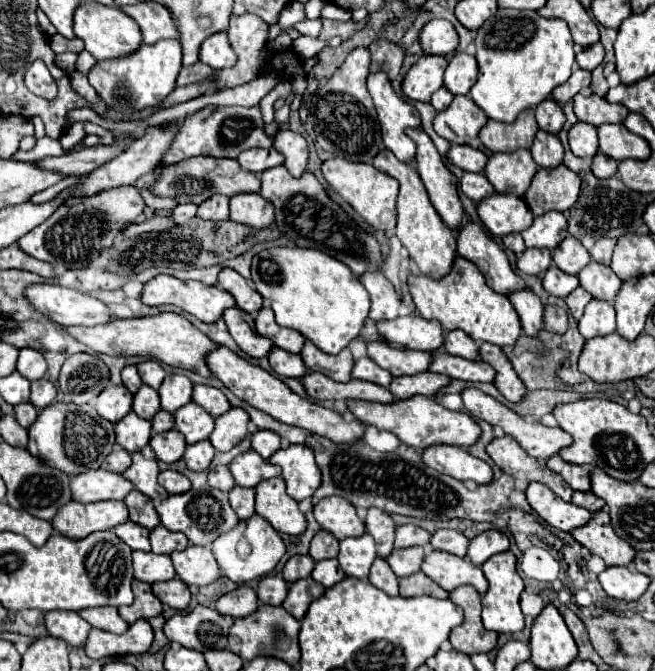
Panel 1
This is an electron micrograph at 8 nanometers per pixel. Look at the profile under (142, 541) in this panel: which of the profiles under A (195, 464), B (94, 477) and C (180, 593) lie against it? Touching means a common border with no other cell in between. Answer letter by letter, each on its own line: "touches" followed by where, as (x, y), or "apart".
A: apart
B: apart
C: apart

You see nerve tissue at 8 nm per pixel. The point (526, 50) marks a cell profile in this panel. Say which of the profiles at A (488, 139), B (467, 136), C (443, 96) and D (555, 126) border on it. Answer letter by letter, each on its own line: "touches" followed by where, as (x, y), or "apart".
A: touches (513, 120)
B: touches (478, 107)
C: apart
D: touches (540, 101)

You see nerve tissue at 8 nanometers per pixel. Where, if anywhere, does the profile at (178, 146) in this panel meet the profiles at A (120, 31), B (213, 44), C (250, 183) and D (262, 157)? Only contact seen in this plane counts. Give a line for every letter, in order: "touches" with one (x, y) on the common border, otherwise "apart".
A: apart
B: apart
C: touches (188, 159)
D: touches (253, 147)

